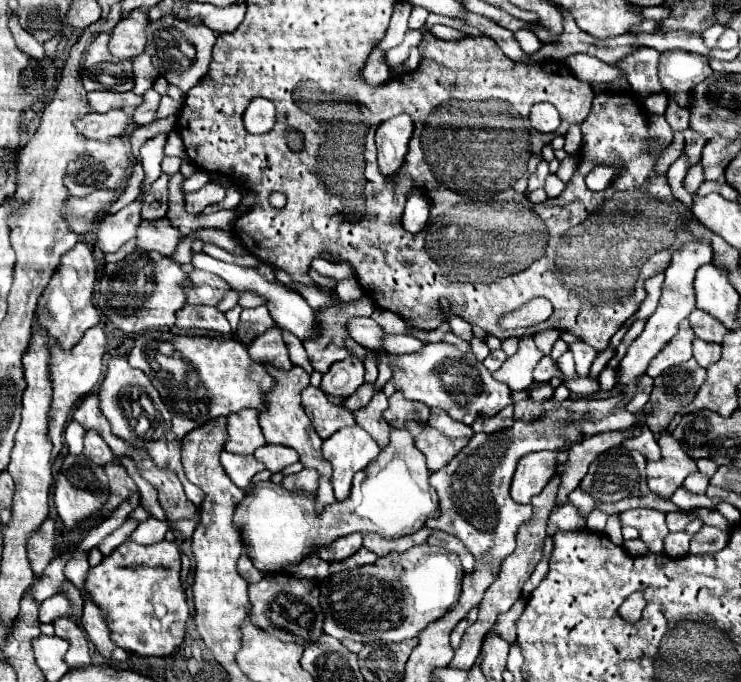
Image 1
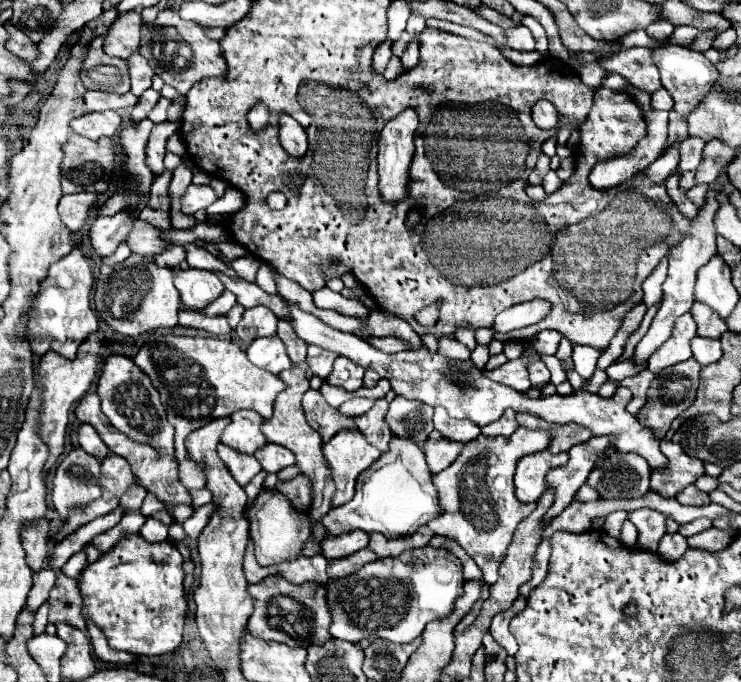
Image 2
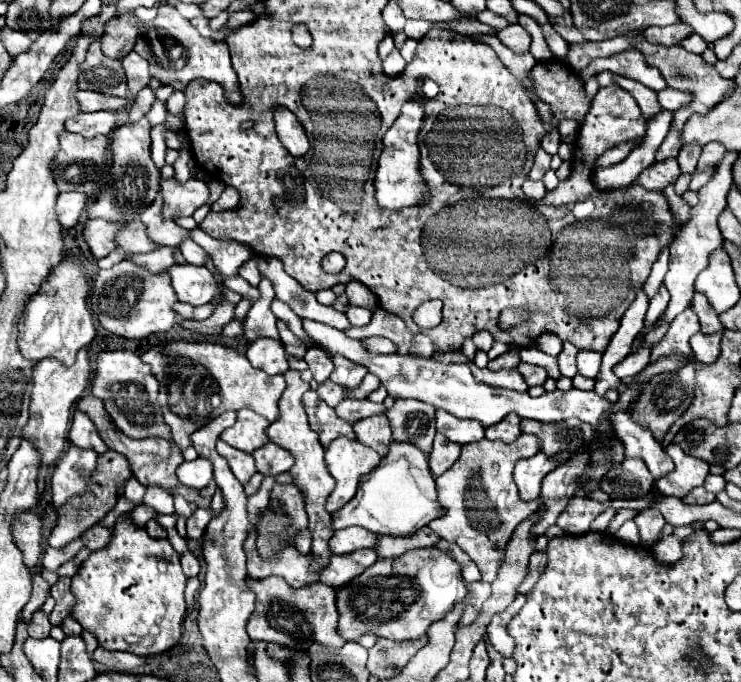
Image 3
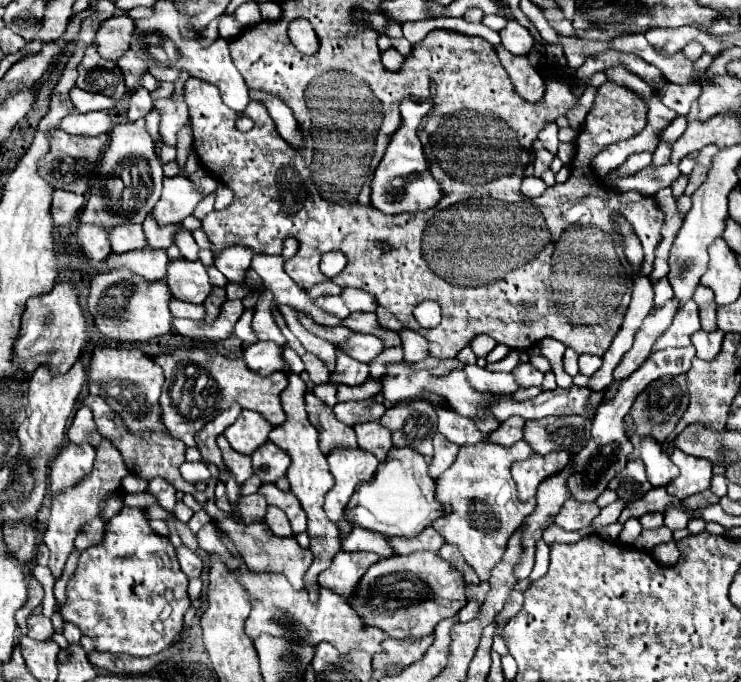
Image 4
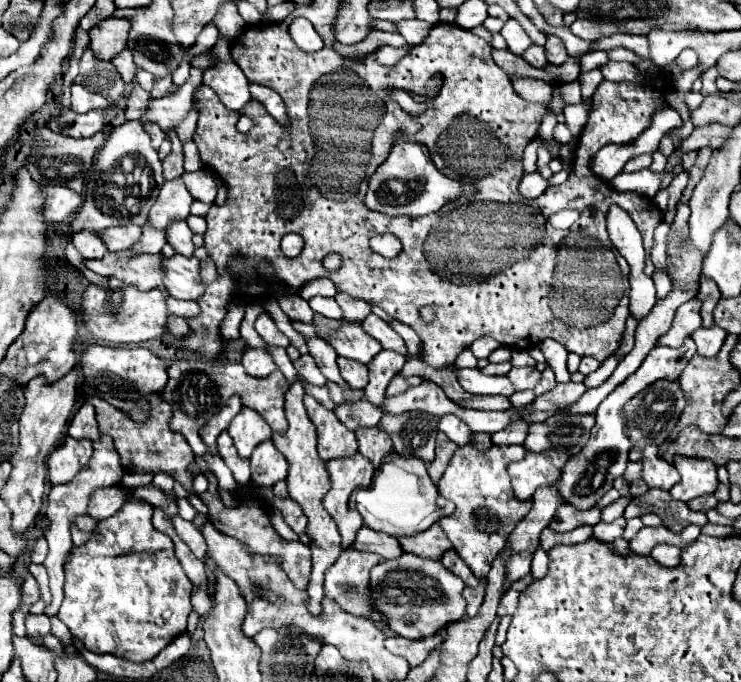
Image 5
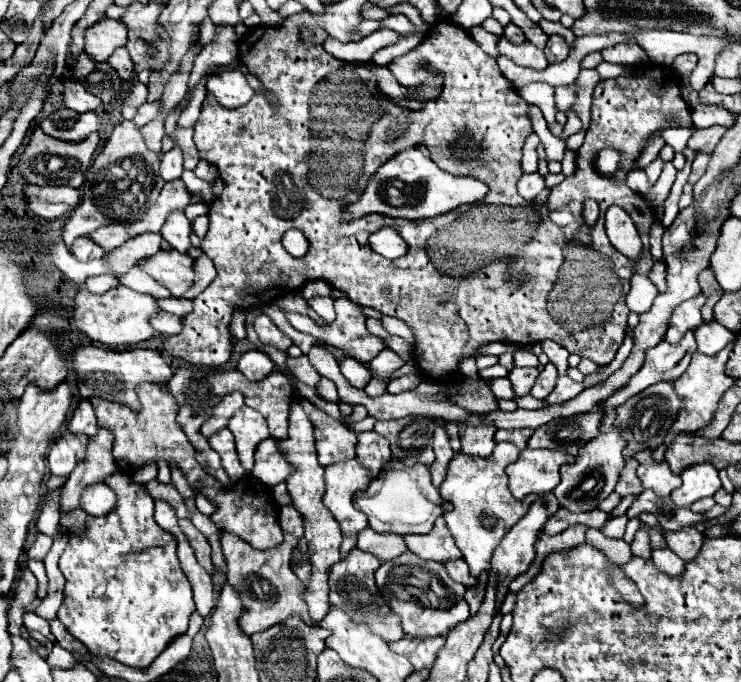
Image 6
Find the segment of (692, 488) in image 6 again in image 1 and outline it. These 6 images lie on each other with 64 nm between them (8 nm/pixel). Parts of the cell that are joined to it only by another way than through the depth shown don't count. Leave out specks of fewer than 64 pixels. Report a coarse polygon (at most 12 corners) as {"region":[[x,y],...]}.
{"region":[[668,432],[662,460],[648,462],[648,488],[670,498],[690,474],[692,460]]}

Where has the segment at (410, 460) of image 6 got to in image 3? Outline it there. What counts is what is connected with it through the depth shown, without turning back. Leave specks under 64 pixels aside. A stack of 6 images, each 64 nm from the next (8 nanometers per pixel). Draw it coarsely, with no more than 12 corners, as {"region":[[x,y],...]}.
{"region":[[396,400],[386,412],[392,438],[428,454],[432,406]]}

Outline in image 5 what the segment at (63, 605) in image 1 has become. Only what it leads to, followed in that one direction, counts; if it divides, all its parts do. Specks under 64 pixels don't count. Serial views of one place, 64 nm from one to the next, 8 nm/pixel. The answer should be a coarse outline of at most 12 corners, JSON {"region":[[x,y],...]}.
{"region":[[44,614],[26,616],[26,632],[40,638],[50,632],[50,618]]}

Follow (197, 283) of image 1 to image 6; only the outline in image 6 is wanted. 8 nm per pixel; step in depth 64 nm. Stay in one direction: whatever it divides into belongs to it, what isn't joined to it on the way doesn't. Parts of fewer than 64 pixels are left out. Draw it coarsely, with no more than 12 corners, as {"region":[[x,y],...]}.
{"region":[[158,250],[142,268],[176,298],[194,282],[188,254]]}

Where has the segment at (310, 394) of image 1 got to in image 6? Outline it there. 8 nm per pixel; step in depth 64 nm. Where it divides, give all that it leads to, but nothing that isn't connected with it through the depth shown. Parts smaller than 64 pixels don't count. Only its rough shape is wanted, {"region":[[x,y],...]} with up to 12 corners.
{"region":[[300,404],[314,426],[320,466],[356,456],[344,422]]}

